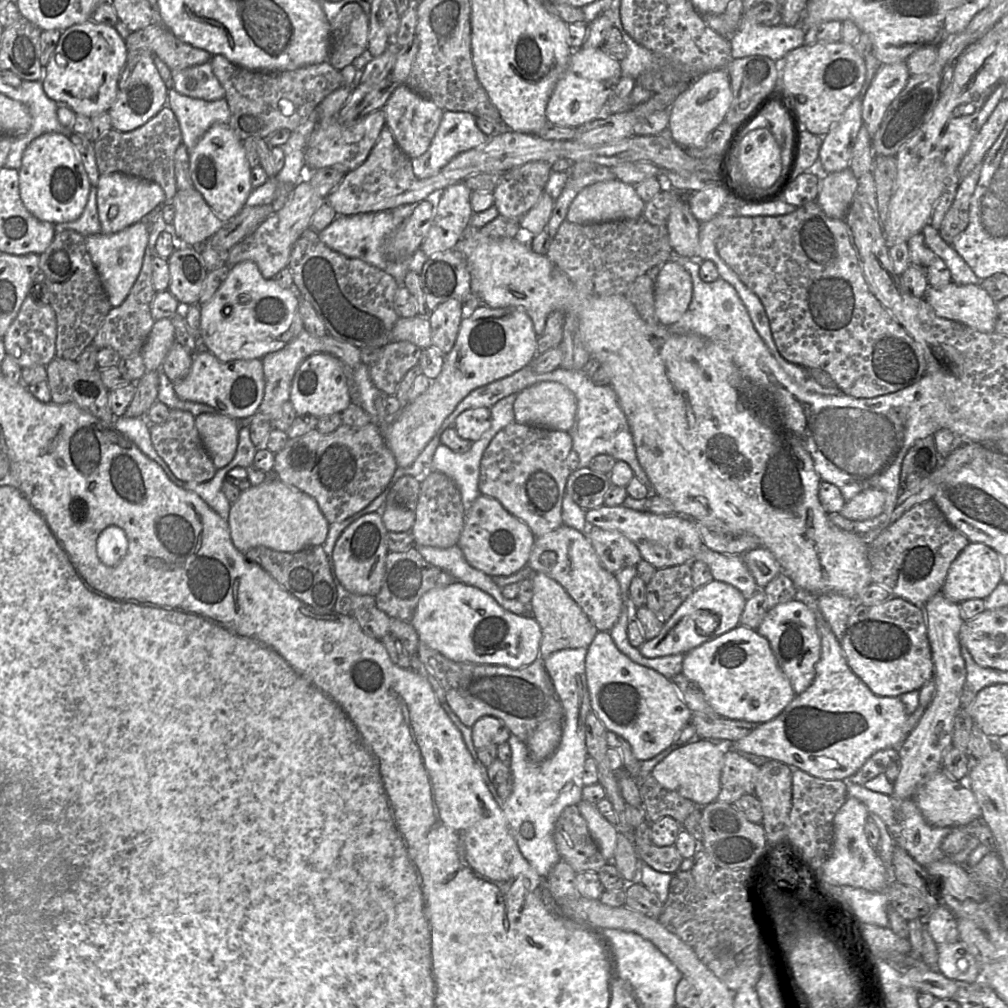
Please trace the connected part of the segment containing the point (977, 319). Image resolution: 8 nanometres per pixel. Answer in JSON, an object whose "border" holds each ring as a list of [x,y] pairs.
{"border":[[[951,281],[939,289],[930,286],[924,299],[940,317],[960,322],[982,333],[995,332],[995,324],[999,318],[996,302],[980,284],[961,285]]]}

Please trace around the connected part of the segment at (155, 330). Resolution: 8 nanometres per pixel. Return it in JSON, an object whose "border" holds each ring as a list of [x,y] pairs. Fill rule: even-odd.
{"border":[[[171,319],[155,321],[141,350],[146,371],[162,371],[163,360],[175,342],[175,330]]]}

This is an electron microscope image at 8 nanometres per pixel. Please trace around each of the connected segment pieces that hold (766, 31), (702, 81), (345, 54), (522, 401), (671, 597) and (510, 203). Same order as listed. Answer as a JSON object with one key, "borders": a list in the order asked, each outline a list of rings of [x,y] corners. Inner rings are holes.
{"borders":[[[[742,15],[738,30],[730,38],[731,55],[733,59],[762,55],[781,64],[788,52],[804,45],[805,32],[801,25],[769,27],[744,20]]],[[[726,68],[701,75],[674,101],[670,107],[668,131],[683,148],[703,149],[712,132],[725,120],[732,100],[730,77]]],[[[348,3],[331,20],[331,52],[328,63],[341,72],[367,49],[369,17],[357,3]]],[[[542,381],[516,394],[515,421],[568,432],[575,420],[577,399],[565,385]]],[[[691,563],[657,569],[646,585],[645,606],[666,623],[694,590]]],[[[548,160],[529,161],[501,174],[493,193],[494,203],[501,216],[519,221],[537,203],[544,191],[554,163]]]]}

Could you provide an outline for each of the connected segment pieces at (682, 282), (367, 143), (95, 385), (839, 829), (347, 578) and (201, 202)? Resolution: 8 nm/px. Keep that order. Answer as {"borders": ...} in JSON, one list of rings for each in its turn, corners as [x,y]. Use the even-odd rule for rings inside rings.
{"borders":[[[[669,260],[662,264],[654,284],[657,322],[670,327],[683,317],[691,303],[691,276],[677,261]]],[[[383,110],[374,111],[351,127],[342,127],[337,119],[322,119],[308,139],[304,153],[306,170],[314,172],[322,168],[335,168],[344,173],[362,165],[375,146],[380,132],[386,125]]],[[[54,357],[46,366],[47,382],[51,392],[51,402],[65,404],[73,402],[83,410],[102,420],[107,424],[113,424],[115,416],[109,404],[109,390],[101,380],[98,367],[93,371],[82,369],[77,361]]],[[[847,797],[833,821],[833,846],[824,864],[818,869],[822,879],[837,886],[852,886],[867,891],[884,891],[888,884],[888,871],[877,850],[872,848],[865,833],[869,818],[866,806],[854,797]]],[[[370,512],[356,519],[340,534],[333,548],[332,561],[336,577],[347,591],[358,595],[377,595],[385,572],[387,532],[380,514]]],[[[195,188],[177,190],[171,203],[174,205],[172,225],[184,245],[199,247],[224,225]]]]}

